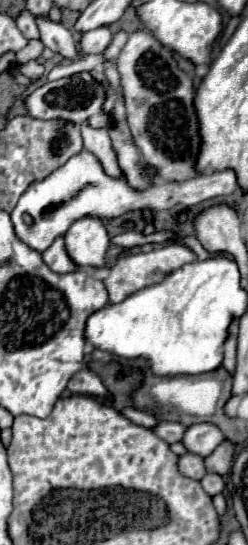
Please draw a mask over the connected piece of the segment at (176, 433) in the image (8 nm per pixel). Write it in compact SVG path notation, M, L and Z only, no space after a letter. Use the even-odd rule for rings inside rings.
M160 422L154 432L166 440L168 444L174 444L174 442L182 442L184 438L184 432L186 432L186 426L184 424L178 424L178 422Z

